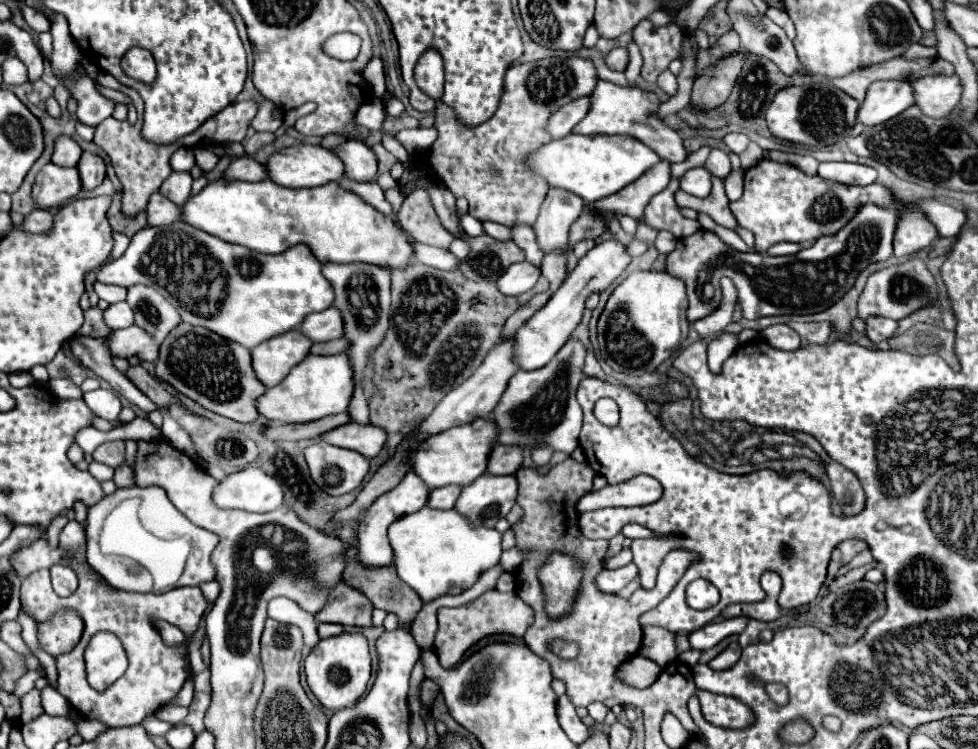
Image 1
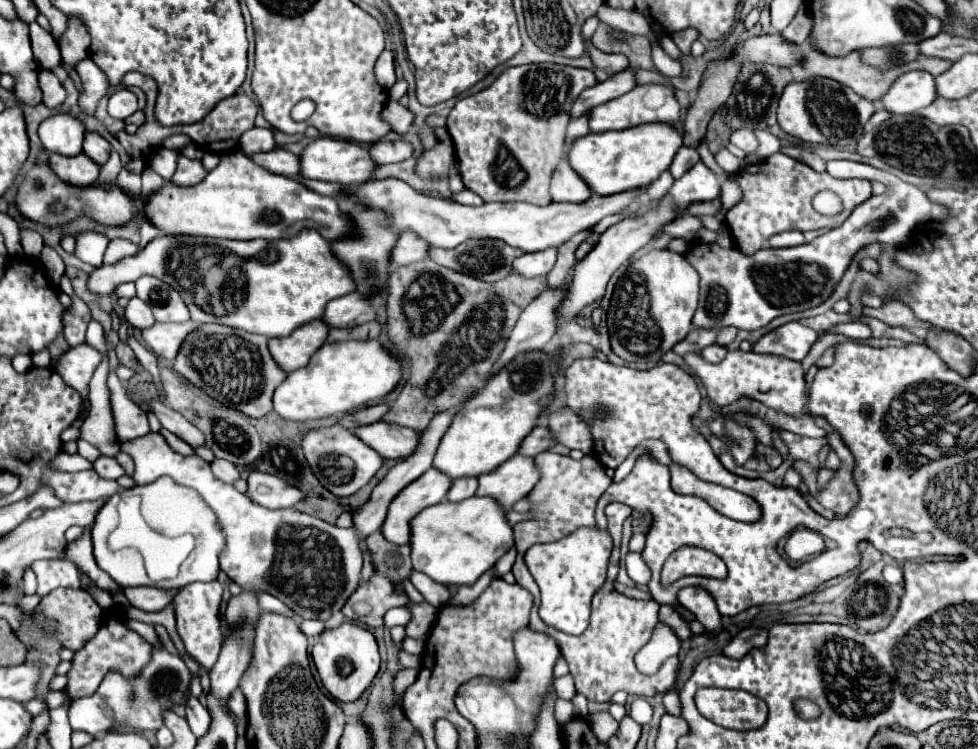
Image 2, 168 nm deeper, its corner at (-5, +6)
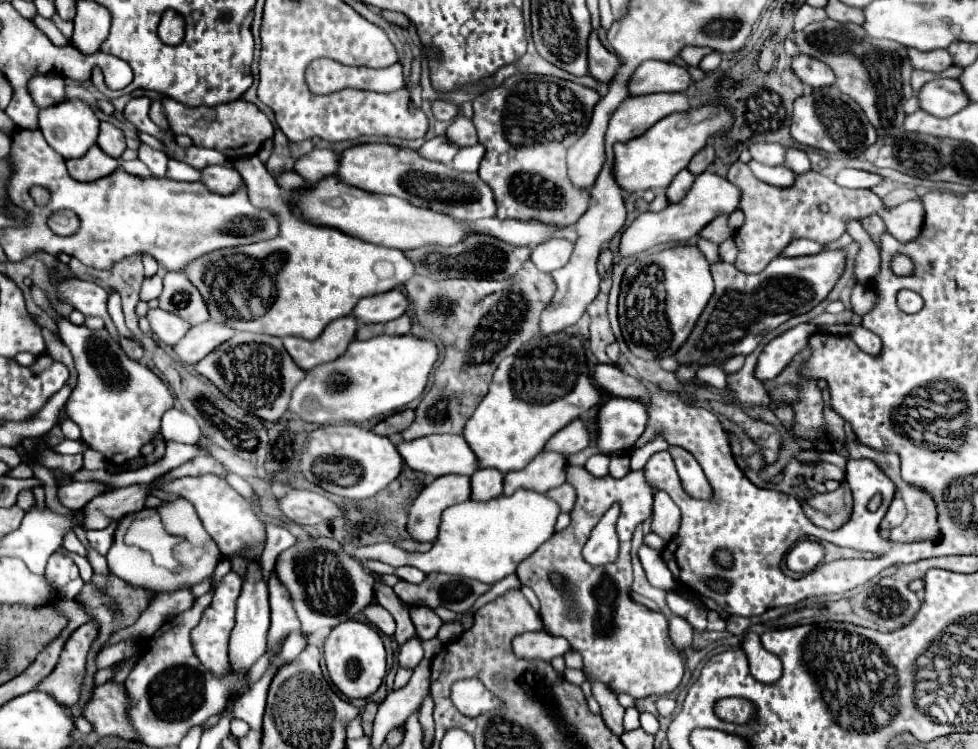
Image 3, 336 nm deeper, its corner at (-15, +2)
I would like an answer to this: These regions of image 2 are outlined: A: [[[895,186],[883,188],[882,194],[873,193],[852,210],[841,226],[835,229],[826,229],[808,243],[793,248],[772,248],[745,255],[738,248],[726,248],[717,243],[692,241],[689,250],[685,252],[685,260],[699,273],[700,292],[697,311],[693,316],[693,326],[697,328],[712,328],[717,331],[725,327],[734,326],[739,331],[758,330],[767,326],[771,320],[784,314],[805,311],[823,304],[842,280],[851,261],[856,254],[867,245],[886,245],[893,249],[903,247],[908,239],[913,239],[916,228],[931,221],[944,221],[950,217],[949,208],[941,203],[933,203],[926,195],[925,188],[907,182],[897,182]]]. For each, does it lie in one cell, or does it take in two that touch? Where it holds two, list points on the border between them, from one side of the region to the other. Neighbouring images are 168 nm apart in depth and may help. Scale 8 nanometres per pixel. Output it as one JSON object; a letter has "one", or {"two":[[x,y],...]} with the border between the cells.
{"A":"one"}

